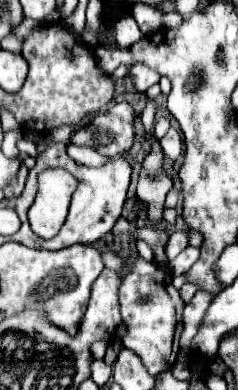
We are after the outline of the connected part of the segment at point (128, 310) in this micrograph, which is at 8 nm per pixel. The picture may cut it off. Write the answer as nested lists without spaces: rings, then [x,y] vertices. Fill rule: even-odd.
[[[142,258],[132,260],[130,268],[122,276],[120,314],[126,324],[126,334],[122,336],[122,344],[134,350],[142,358],[142,364],[150,374],[160,374],[164,370],[170,370],[174,366],[174,358],[180,352],[178,338],[174,338],[174,334],[182,326],[184,302],[178,290],[170,286],[170,282],[172,282],[172,274],[166,266],[160,266],[156,262],[144,262]],[[174,340],[176,340],[176,354],[174,354]]]

